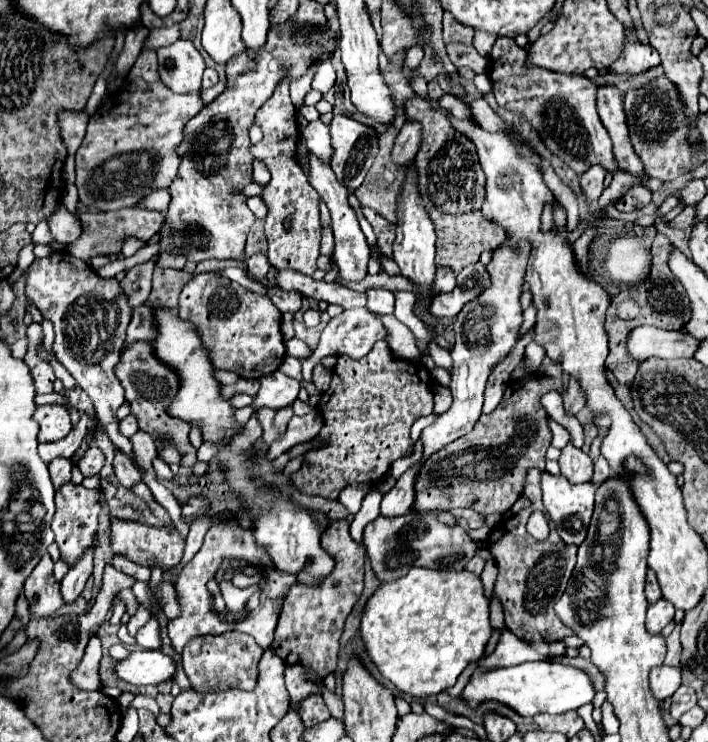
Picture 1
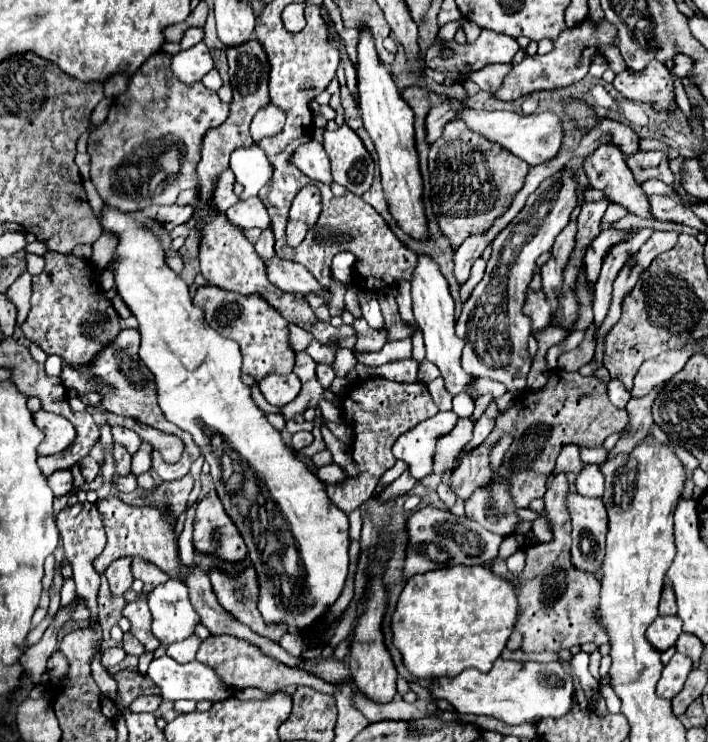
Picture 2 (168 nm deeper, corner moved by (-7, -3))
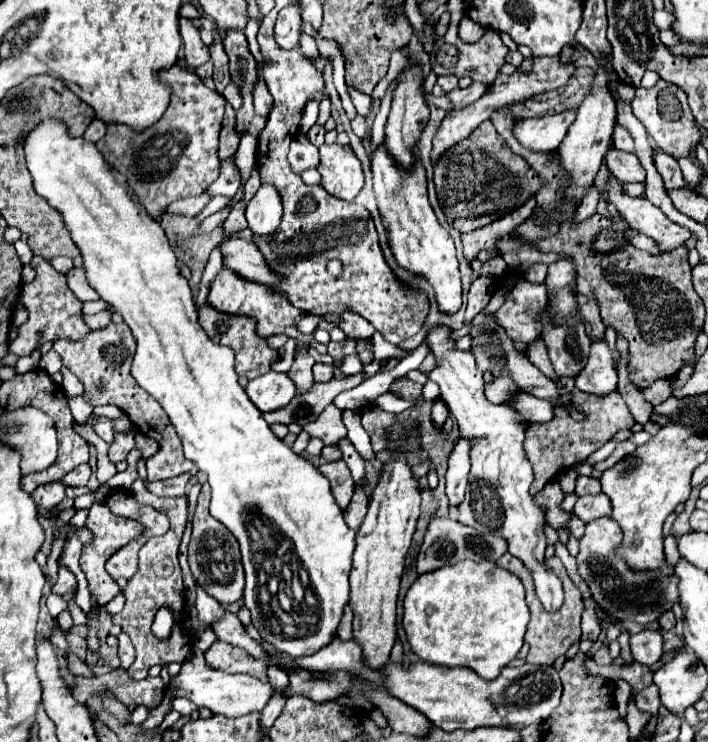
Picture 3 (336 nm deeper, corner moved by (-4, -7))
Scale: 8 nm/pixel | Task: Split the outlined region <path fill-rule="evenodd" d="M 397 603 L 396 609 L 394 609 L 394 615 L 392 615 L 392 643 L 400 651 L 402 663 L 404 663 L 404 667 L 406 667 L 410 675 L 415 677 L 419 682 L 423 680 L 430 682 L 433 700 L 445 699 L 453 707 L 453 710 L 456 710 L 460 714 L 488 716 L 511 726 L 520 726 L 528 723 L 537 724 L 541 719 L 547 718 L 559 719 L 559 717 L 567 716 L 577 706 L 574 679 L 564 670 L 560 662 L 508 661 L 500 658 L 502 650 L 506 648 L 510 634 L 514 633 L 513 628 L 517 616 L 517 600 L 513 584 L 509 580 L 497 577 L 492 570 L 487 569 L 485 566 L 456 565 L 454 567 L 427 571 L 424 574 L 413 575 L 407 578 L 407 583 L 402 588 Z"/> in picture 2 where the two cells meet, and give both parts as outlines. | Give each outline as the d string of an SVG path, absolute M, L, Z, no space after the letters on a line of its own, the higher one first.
M456 565L407 578L392 615L392 643L419 682L452 680L467 669L488 673L514 633L515 587L485 566Z
M499 658L488 673L467 669L452 680L435 680L435 682L430 683L430 689L433 700L445 699L453 707L453 710L460 714L488 716L511 726L528 723L537 724L541 719L547 718L559 719L559 717L567 716L577 706L574 679L558 661L540 663L534 661L508 661Z

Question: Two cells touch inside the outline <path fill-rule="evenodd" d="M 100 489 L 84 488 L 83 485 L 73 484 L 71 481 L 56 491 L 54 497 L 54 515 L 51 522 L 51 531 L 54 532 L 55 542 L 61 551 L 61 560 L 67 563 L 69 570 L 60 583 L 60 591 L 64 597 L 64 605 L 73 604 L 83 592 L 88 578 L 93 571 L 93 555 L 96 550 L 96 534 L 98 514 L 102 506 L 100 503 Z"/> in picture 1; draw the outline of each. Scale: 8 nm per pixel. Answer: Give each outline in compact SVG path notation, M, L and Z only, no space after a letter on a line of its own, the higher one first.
M71 481L56 491L54 497L54 515L51 522L51 531L54 532L55 542L61 551L61 560L67 563L69 569L83 558L85 552L96 543L98 514L102 506L100 503L100 489L84 488L83 485L73 484Z
M96 545L87 550L83 558L69 569L67 575L62 579L60 591L62 597L64 597L64 605L73 604L83 592L83 588L85 588L86 582L93 571L95 548Z

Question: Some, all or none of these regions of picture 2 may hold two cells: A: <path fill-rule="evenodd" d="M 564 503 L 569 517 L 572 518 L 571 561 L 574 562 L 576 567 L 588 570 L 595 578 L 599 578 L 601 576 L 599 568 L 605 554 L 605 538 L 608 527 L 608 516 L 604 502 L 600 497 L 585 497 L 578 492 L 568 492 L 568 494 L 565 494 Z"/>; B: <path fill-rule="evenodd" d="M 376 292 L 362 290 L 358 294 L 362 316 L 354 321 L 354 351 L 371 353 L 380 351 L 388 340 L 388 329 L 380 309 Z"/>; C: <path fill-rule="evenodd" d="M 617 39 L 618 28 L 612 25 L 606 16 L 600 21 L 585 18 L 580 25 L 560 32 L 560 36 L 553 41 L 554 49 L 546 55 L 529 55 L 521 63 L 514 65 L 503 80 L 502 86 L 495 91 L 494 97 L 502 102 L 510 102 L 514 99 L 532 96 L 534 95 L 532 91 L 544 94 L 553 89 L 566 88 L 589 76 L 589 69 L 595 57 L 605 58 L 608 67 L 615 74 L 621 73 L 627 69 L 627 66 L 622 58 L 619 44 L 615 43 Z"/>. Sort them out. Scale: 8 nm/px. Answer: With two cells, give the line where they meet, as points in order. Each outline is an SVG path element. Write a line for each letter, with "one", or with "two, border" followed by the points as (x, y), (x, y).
A: one
B: two, border (363, 316), (371, 326), (375, 328), (385, 327)
C: one

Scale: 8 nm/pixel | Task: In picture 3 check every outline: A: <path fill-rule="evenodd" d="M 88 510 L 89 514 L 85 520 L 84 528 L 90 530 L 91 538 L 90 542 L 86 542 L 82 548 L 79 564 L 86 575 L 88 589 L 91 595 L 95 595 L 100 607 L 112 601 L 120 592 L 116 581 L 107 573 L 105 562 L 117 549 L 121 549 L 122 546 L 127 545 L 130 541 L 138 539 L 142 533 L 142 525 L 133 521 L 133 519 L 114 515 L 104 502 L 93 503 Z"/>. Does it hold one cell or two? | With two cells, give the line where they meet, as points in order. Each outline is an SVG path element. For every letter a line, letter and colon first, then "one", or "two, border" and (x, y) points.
A: one

